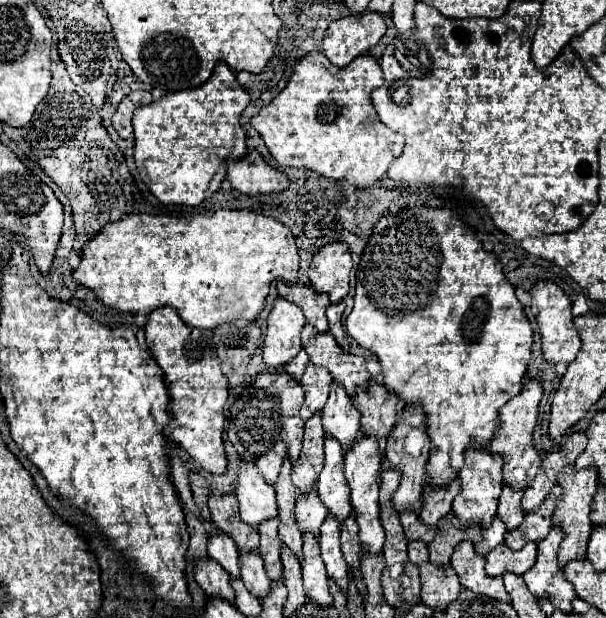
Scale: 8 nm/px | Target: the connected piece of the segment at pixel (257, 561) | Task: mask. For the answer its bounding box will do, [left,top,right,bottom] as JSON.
[239,552,271,598]

